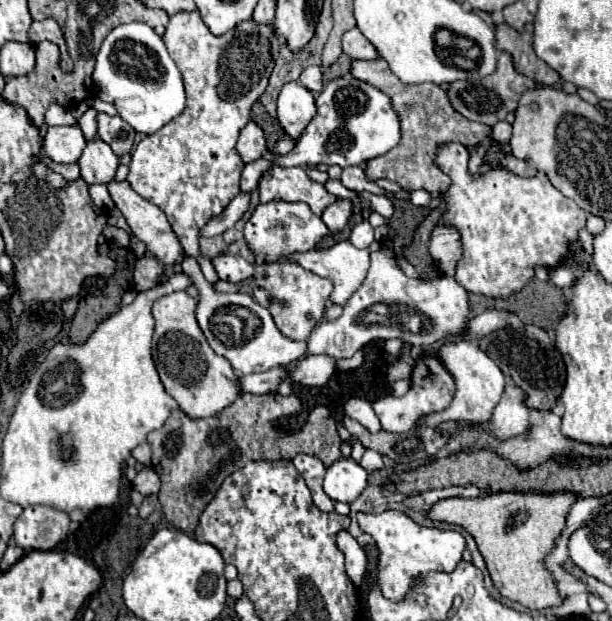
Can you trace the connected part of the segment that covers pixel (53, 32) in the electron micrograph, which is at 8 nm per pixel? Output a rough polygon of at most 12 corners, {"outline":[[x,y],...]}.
{"outline":[[56,20],[32,22],[30,42],[58,44],[62,68],[70,72],[72,60]]}

